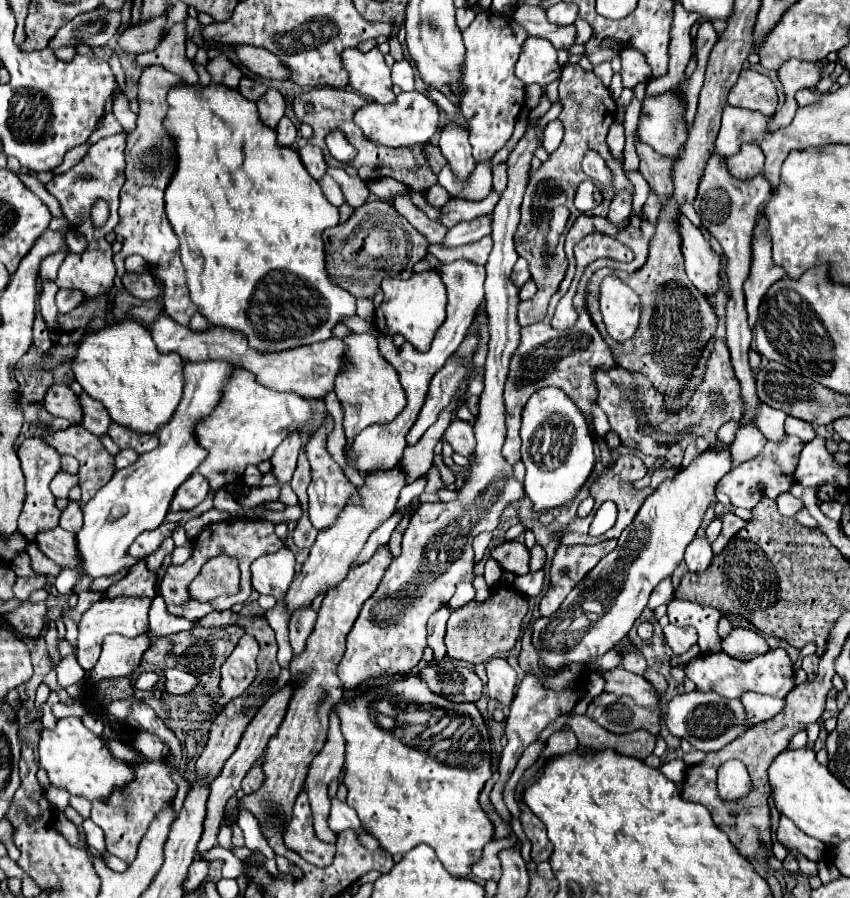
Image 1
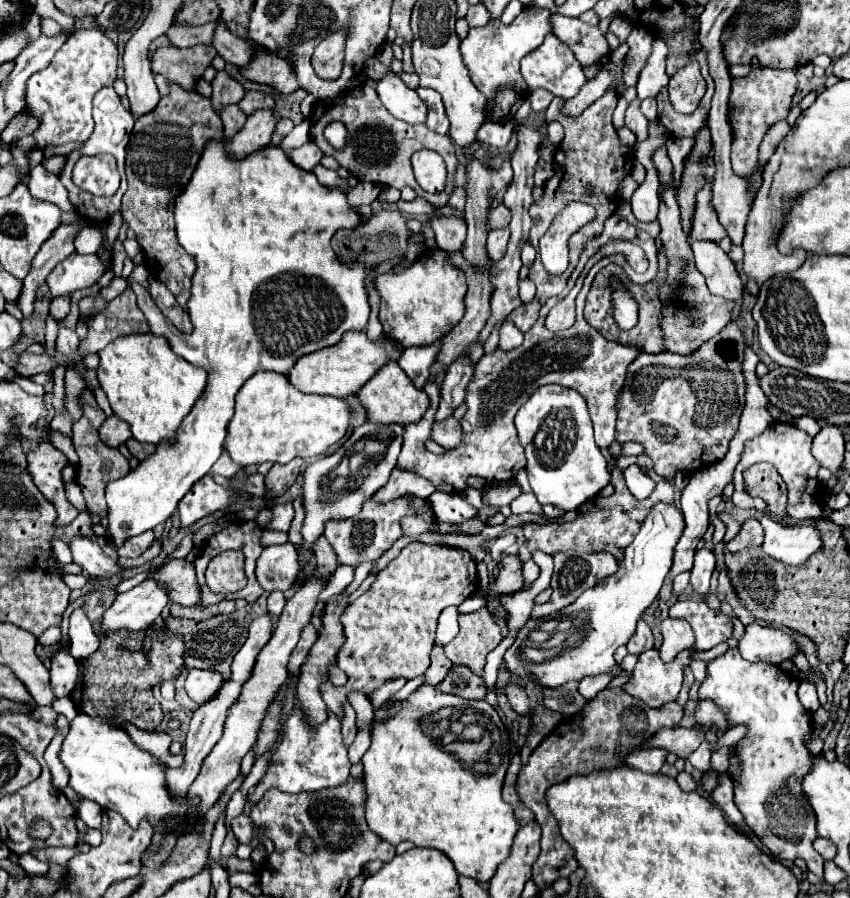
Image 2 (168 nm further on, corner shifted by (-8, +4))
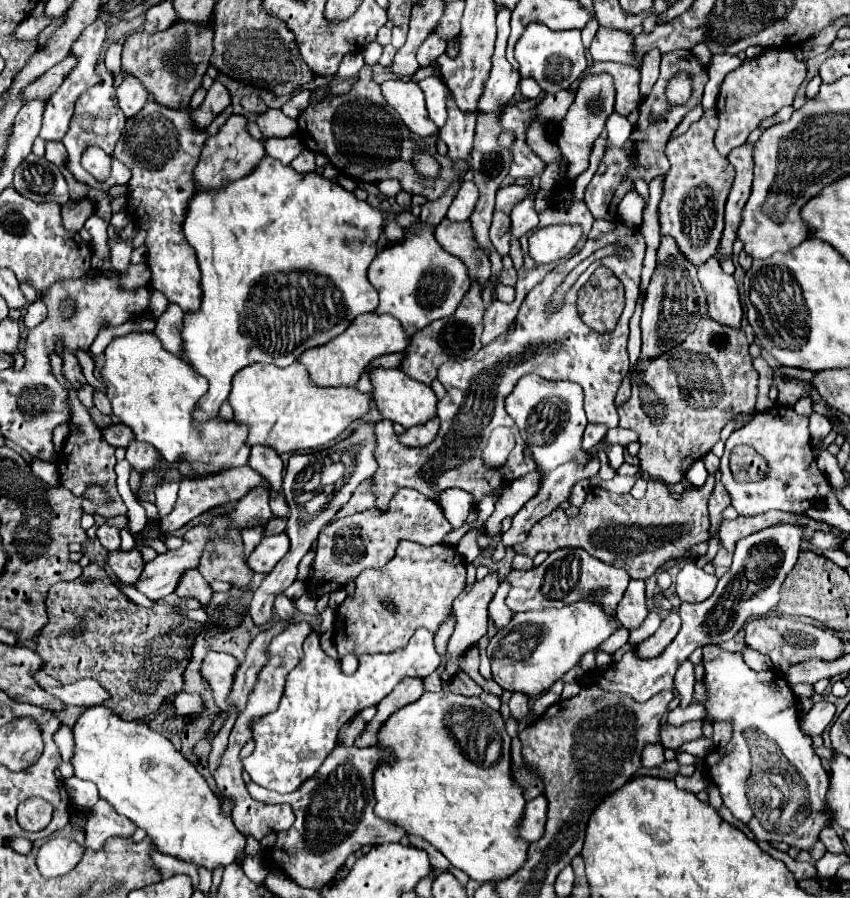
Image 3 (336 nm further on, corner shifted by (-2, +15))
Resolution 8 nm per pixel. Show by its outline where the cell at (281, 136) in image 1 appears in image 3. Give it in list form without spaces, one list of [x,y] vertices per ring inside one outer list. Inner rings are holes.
[[[268,109],[264,115],[256,117],[256,123],[262,131],[262,139],[290,137],[292,131],[296,131],[296,121],[286,117],[280,109]]]

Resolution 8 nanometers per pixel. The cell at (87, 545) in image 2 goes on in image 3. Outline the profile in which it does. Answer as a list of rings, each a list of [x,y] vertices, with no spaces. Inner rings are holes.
[[[138,549],[132,551],[112,551],[108,553],[108,565],[116,573],[116,577],[124,583],[134,583],[138,581],[142,569],[144,569],[144,559]]]

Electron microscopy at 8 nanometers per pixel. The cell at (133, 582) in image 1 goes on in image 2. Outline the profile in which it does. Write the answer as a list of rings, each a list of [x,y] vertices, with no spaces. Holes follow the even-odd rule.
[[[174,558],[160,566],[150,578],[154,578],[168,592],[172,602],[178,602],[182,606],[194,606],[200,600],[194,564],[188,560]]]

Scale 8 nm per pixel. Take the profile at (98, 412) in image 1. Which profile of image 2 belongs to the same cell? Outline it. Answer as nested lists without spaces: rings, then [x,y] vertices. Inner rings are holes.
[[[114,414],[112,416],[108,416],[106,420],[104,420],[104,424],[100,426],[100,438],[104,440],[104,444],[108,444],[108,446],[120,446],[120,444],[124,444],[130,436],[132,436],[132,432],[130,432],[130,428],[128,428],[128,424],[124,422],[124,420],[120,420],[120,418],[116,418]]]

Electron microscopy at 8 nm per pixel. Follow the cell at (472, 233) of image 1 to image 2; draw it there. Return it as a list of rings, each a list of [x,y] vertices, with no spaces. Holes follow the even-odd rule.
[[[498,204],[496,208],[490,208],[490,214],[488,214],[488,226],[492,230],[496,228],[506,228],[510,222],[510,210],[504,206],[504,204]]]

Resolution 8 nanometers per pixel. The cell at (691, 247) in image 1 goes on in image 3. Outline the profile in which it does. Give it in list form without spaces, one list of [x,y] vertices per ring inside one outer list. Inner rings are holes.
[[[712,257],[702,267],[698,267],[698,279],[708,299],[708,317],[726,327],[740,329],[742,307],[734,277],[726,275]]]

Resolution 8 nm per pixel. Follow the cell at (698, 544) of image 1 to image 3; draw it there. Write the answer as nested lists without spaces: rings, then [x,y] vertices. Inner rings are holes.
[[[686,563],[676,577],[676,593],[684,603],[700,603],[714,593],[716,583],[714,575],[706,575],[696,563]]]

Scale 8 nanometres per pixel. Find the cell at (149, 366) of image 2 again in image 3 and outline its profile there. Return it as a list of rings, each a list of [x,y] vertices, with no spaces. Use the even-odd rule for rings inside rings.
[[[128,333],[124,337],[116,337],[108,345],[104,355],[106,355],[106,363],[102,369],[102,379],[108,387],[108,399],[112,403],[114,415],[134,431],[138,441],[146,441],[146,443],[154,445],[164,461],[190,463],[192,471],[200,477],[216,475],[224,469],[242,467],[248,463],[250,447],[246,445],[246,437],[248,437],[246,425],[240,427],[234,419],[224,421],[222,417],[212,417],[210,421],[206,421],[202,425],[192,423],[192,413],[194,413],[200,397],[206,393],[208,381],[204,377],[200,377],[198,373],[194,373],[194,369],[188,363],[184,365],[182,359],[168,353],[154,333]]]

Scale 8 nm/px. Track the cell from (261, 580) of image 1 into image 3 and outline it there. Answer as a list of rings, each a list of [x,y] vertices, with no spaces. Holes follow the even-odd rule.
[[[286,533],[272,535],[272,537],[264,537],[260,541],[260,545],[252,551],[252,555],[248,559],[248,565],[250,565],[252,571],[266,575],[288,553],[288,549],[290,549],[290,541],[288,541]]]

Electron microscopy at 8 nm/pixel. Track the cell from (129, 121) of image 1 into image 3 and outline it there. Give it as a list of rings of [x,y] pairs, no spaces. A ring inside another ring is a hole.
[[[112,43],[104,55],[104,63],[110,69],[110,73],[114,73],[114,75],[120,71],[120,51],[122,51],[122,45]]]

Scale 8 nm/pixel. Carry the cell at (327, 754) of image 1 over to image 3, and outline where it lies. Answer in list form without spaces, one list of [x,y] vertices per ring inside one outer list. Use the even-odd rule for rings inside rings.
[[[402,541],[396,549],[396,557],[388,561],[382,569],[366,569],[356,579],[356,591],[352,597],[348,597],[336,611],[336,621],[334,621],[334,643],[338,647],[340,657],[346,653],[352,653],[356,657],[360,655],[374,655],[374,653],[392,653],[408,643],[408,639],[414,635],[418,627],[426,627],[428,631],[436,633],[442,621],[450,615],[452,601],[462,593],[466,587],[466,567],[458,551],[450,551],[450,547],[444,545],[432,545],[432,547],[422,547],[412,541]],[[390,597],[394,601],[396,611],[390,613],[384,609],[382,599]]]

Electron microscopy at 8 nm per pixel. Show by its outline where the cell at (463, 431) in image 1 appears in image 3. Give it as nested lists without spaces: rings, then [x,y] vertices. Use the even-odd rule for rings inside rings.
[[[438,417],[430,419],[426,425],[406,429],[402,435],[398,435],[398,441],[406,447],[424,447],[436,437],[436,433],[438,433]]]

